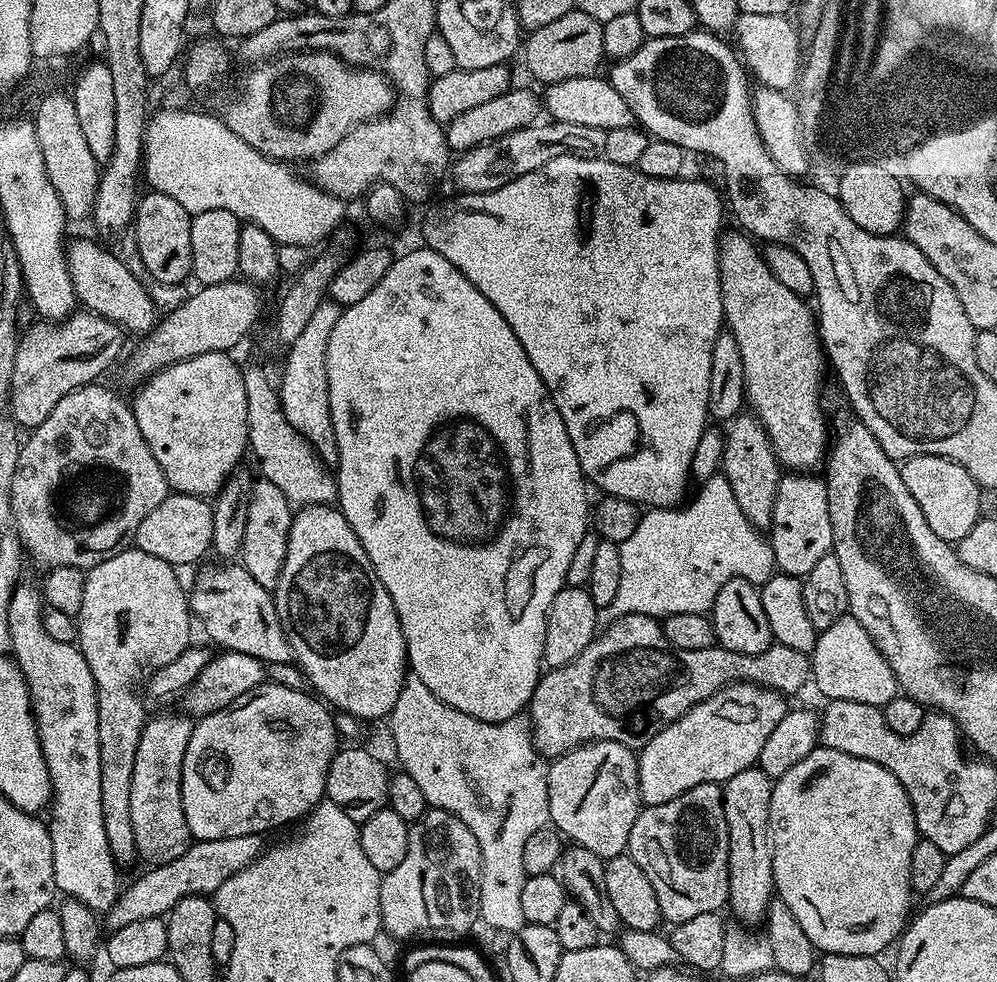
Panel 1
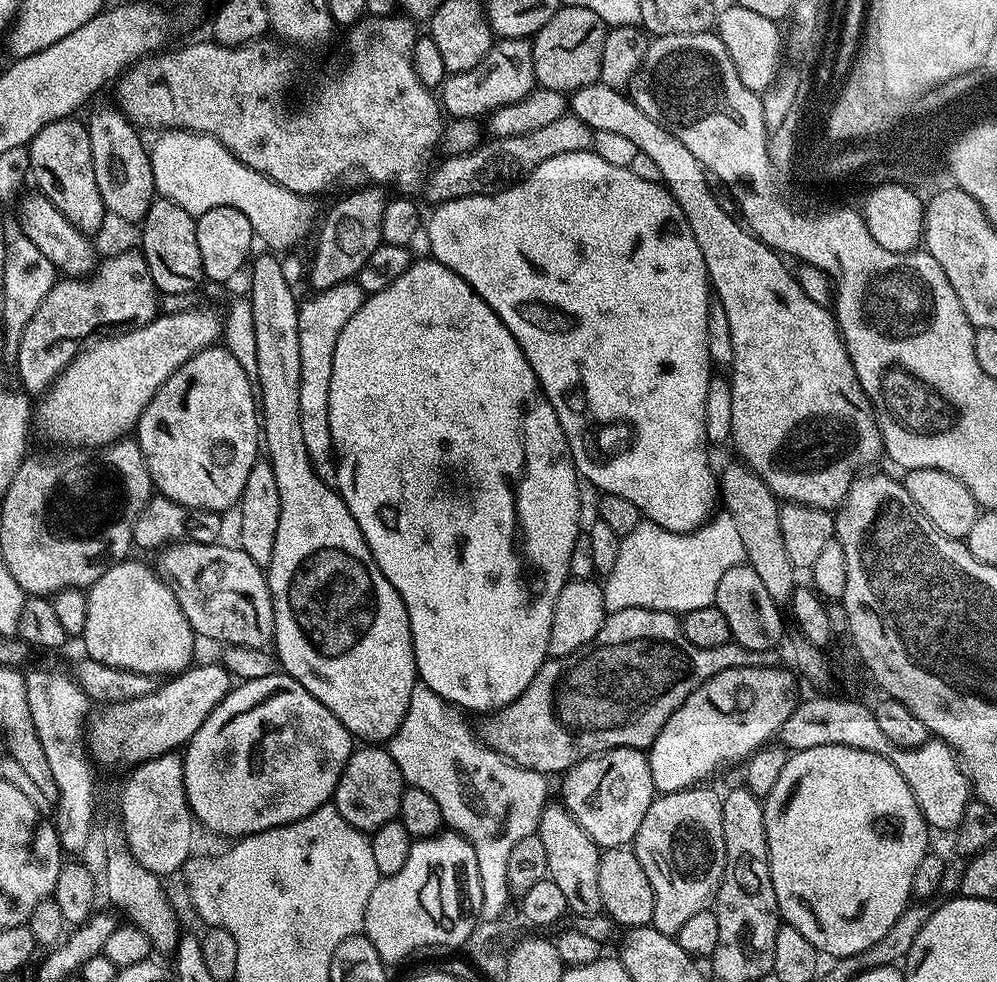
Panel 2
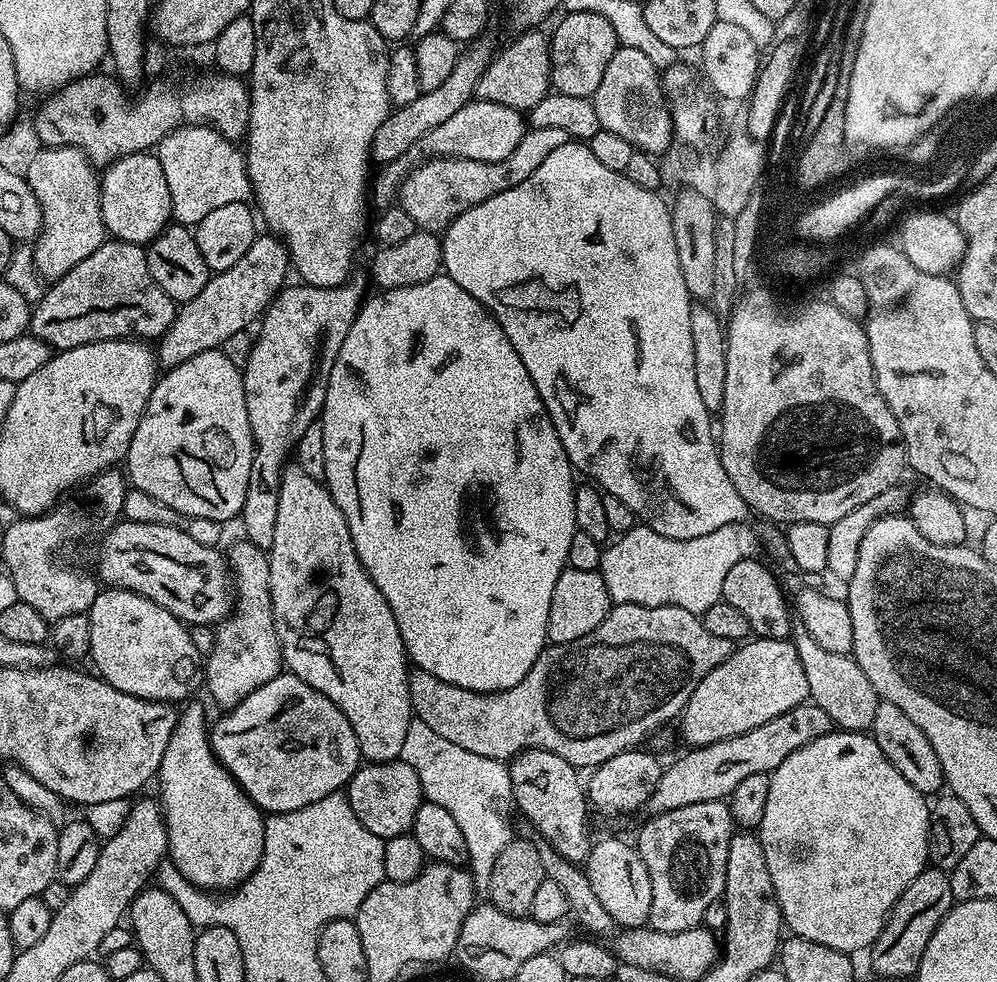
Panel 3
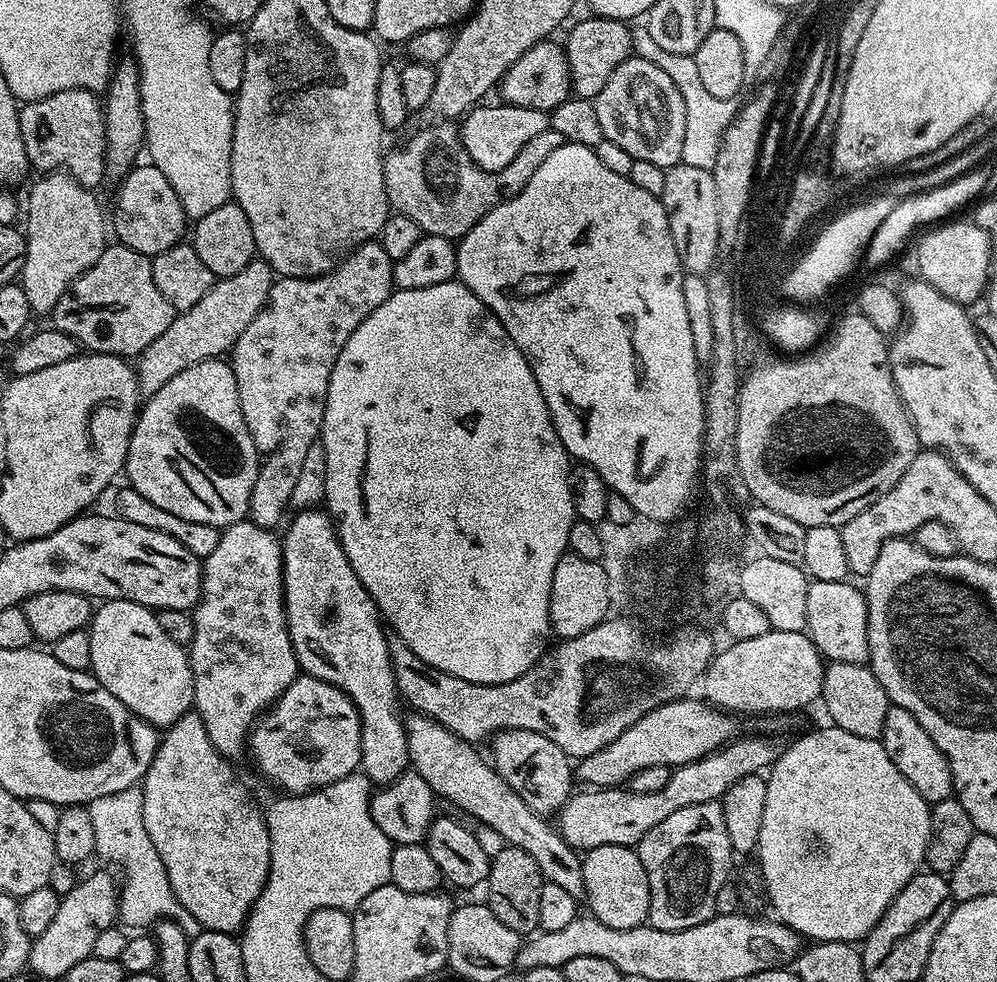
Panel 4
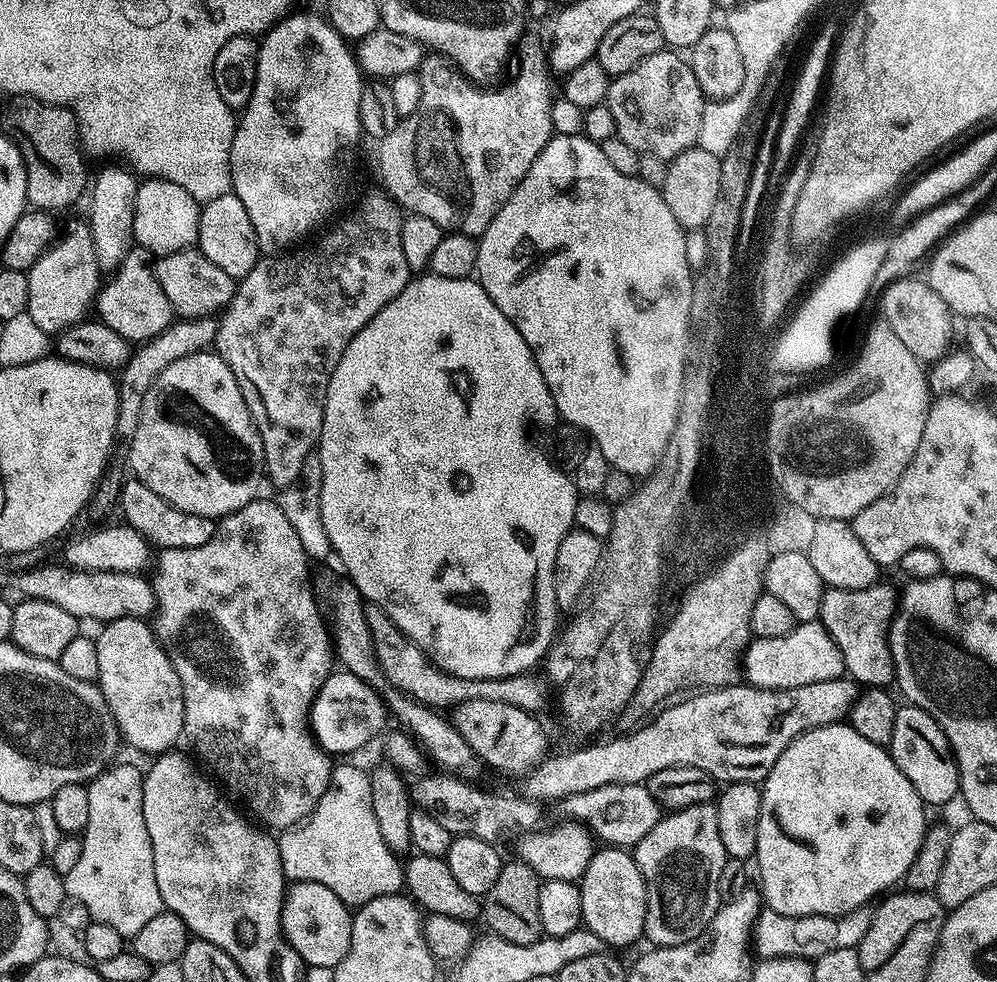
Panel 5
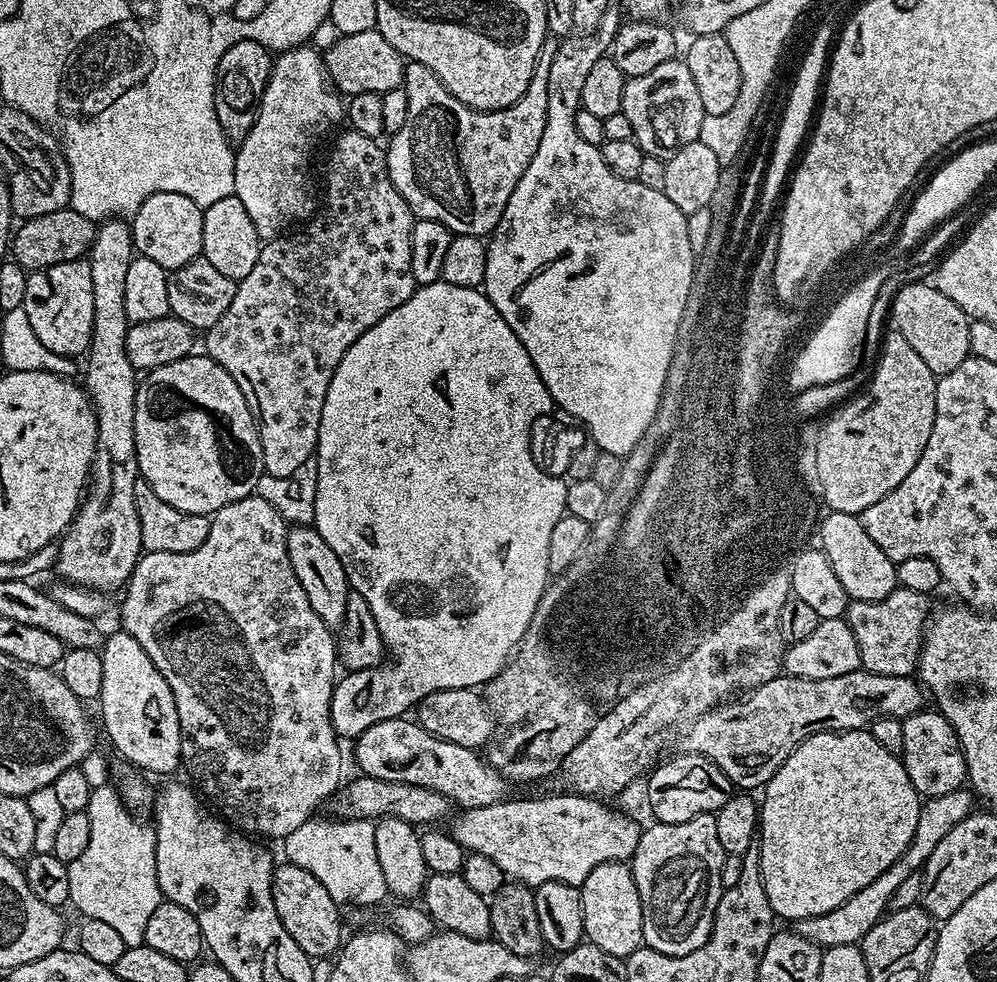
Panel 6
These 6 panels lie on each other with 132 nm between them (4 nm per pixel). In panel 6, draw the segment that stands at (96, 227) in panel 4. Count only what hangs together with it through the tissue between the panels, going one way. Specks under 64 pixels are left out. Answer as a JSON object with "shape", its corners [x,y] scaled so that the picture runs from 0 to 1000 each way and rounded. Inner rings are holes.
{"shape":[[[87,264],[29,276],[23,314],[42,352],[54,356],[54,360],[69,365],[83,364],[92,350],[94,336],[94,290]]]}

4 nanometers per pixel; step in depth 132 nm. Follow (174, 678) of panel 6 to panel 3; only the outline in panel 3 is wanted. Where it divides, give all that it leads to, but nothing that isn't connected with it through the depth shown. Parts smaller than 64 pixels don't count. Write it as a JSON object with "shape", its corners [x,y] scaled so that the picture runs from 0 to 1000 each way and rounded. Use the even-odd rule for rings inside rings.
{"shape":[[[238,550],[238,554],[227,562],[235,588],[235,601],[239,606],[235,625],[216,641],[217,663],[208,669],[205,681],[207,702],[225,723],[243,715],[252,705],[259,703],[259,699],[265,699],[283,684],[281,651],[271,609],[269,563],[250,550]]]}

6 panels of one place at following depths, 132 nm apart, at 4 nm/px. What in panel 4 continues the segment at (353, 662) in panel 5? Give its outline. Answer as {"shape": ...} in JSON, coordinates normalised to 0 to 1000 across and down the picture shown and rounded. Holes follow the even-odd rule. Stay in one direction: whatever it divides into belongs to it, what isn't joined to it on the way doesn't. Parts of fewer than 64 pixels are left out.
{"shape":[[[413,727],[405,733],[405,742],[409,745],[409,772],[412,781],[426,794],[442,816],[450,815],[457,823],[470,827],[478,836],[478,840],[495,845],[507,860],[528,866],[536,878],[540,878],[540,886],[547,897],[556,902],[565,902],[578,918],[586,916],[586,895],[583,869],[572,863],[561,842],[541,831],[524,813],[520,813],[520,804],[516,804],[497,786],[496,781],[488,773],[477,767],[476,757],[459,752],[447,739],[430,729]]]}

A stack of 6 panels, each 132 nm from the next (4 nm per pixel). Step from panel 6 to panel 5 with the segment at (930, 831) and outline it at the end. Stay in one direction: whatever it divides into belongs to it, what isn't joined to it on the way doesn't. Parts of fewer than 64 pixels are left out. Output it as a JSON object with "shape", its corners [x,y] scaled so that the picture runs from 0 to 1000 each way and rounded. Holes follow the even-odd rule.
{"shape":[[[767,924],[761,935],[758,936],[752,961],[762,978],[799,974],[816,980],[820,976],[824,976],[824,971],[832,971],[836,967],[862,966],[865,955],[869,955],[869,947],[873,947],[874,938],[874,932],[867,927],[836,935],[824,931],[815,933],[780,931],[776,926]]]}

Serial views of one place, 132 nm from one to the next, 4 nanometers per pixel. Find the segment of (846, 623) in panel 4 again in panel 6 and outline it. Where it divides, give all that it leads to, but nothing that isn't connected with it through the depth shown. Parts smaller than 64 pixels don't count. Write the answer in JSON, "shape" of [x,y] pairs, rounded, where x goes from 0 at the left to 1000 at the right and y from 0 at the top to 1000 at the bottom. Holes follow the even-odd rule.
{"shape":[[[902,597],[884,611],[856,611],[849,620],[849,630],[861,654],[866,683],[894,688],[915,688],[923,671],[923,654],[933,626],[932,608]]]}

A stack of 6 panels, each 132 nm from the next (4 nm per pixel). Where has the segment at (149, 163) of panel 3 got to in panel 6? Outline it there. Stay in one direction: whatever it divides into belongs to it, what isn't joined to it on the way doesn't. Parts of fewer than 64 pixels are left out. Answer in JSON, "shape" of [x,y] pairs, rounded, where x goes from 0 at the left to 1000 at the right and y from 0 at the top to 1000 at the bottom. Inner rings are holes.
{"shape":[[[159,196],[150,198],[142,210],[130,221],[132,251],[139,260],[158,267],[158,271],[182,273],[187,267],[195,267],[203,261],[203,226],[205,213],[200,212],[187,198]]]}

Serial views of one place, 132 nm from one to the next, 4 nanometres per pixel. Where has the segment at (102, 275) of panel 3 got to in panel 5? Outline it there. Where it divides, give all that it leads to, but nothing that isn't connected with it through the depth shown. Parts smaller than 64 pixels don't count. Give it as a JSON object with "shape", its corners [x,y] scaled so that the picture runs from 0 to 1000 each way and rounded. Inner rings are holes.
{"shape":[[[134,251],[109,281],[112,282],[103,286],[100,296],[96,299],[94,318],[100,329],[114,336],[114,340],[128,347],[129,351],[144,350],[162,340],[175,329],[171,303],[166,303],[162,291],[158,291],[152,258]]]}

